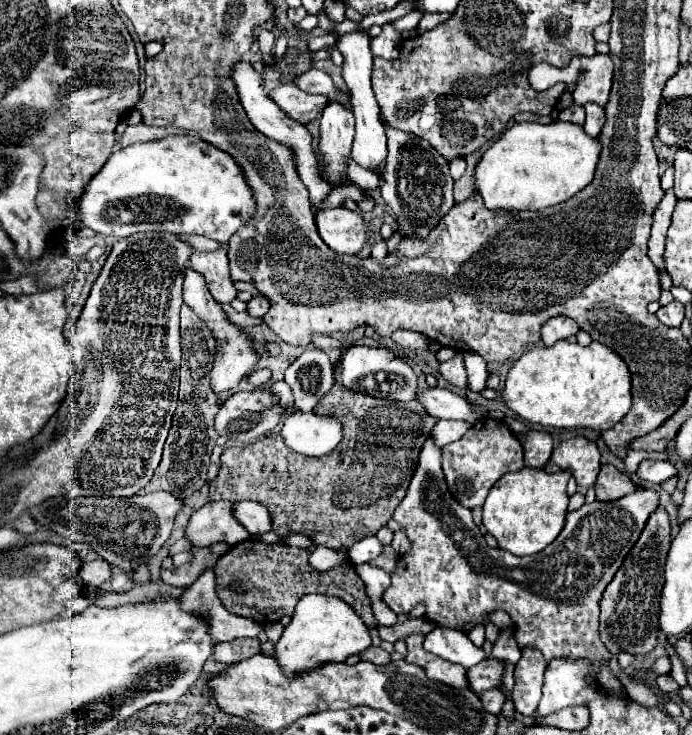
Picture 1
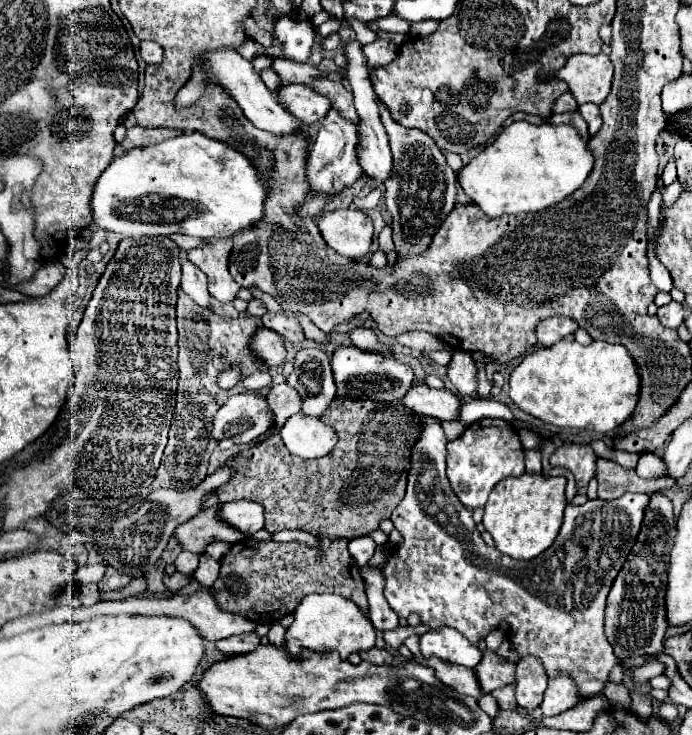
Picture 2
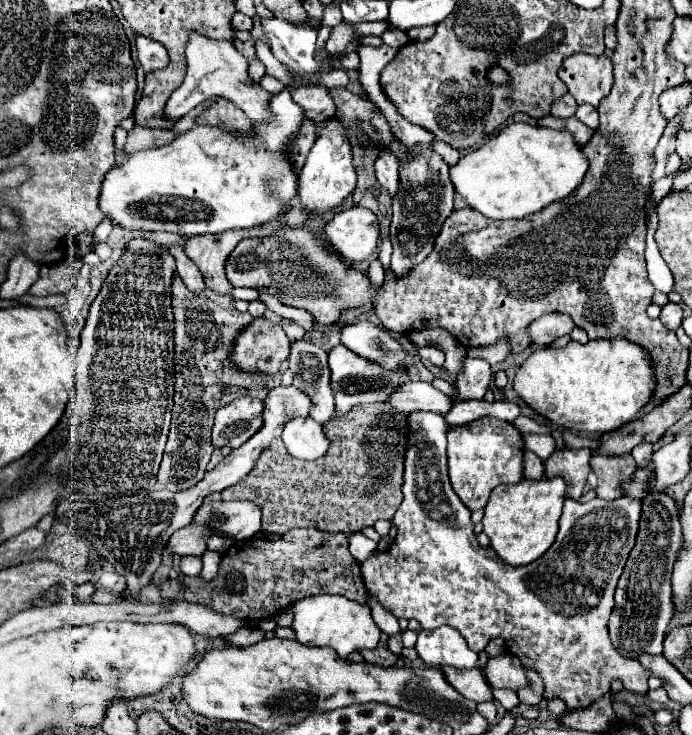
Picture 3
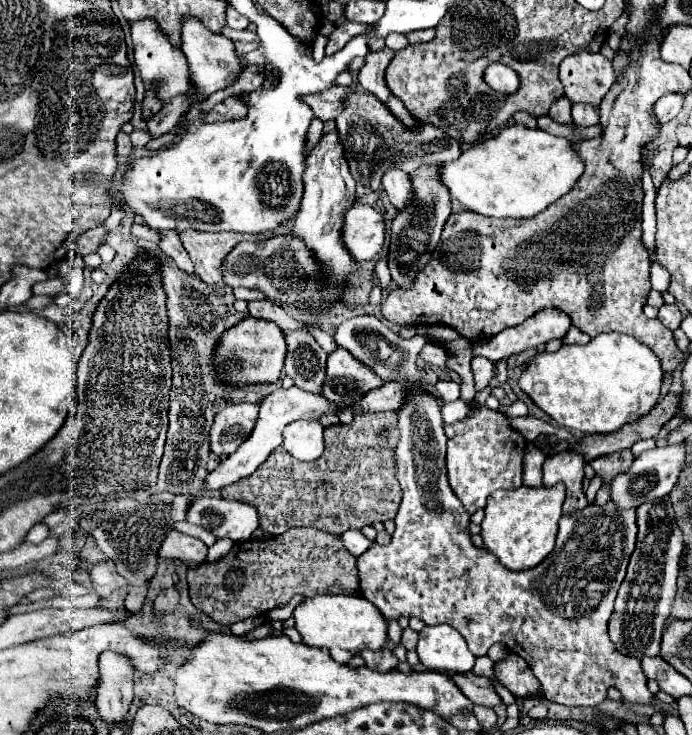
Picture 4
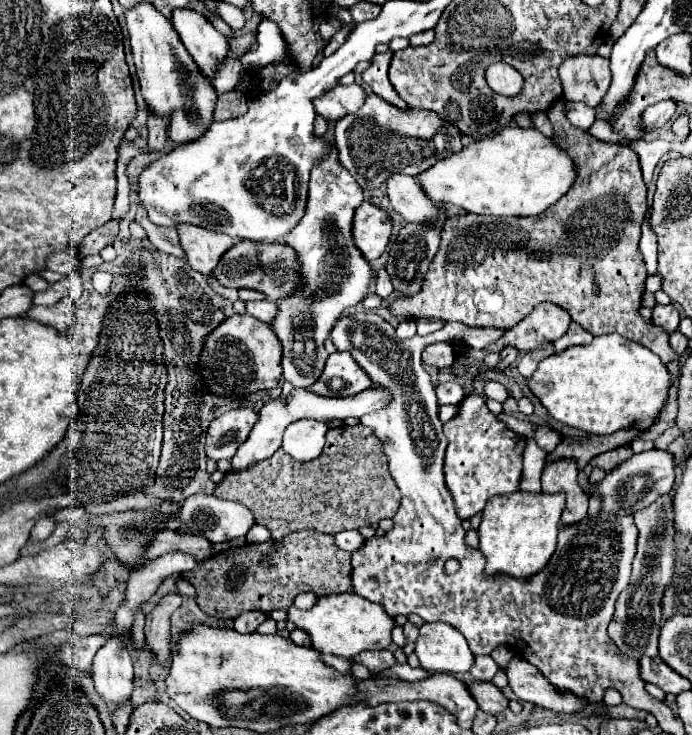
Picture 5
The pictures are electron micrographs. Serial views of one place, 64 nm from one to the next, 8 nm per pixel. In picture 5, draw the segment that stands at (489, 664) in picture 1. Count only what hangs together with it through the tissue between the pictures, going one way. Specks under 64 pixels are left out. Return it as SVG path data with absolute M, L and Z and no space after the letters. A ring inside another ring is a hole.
M514 656L508 664L508 684L512 692L524 700L532 702L534 706L552 710L552 712L562 712L562 714L576 714L582 712L588 706L588 700L564 690L560 692L554 688L548 678L544 678L538 668L534 668L530 662L522 660L520 656Z

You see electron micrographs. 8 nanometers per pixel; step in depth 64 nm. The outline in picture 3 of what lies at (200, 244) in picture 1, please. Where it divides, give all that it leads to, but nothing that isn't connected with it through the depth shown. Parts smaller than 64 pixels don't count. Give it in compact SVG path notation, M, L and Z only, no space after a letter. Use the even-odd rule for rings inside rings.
M140 232L142 238L158 245L184 244L184 236L170 232Z

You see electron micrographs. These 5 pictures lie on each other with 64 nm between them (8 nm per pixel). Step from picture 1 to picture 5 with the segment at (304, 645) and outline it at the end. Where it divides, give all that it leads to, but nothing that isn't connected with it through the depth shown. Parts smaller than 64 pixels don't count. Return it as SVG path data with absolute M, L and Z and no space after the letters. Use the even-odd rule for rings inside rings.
M354 592L328 594L318 600L310 610L288 610L288 620L306 630L312 638L312 646L320 652L338 652L338 656L352 658L364 650L384 650L392 644L394 618L376 602L370 602Z

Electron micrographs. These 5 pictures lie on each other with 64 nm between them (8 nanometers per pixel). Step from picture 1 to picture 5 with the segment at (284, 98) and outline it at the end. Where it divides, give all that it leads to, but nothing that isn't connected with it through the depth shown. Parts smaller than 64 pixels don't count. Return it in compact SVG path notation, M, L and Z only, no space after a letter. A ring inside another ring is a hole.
M338 84L330 92L326 92L324 96L316 98L314 108L316 108L316 114L324 116L326 120L338 122L346 114L356 114L362 108L362 104L366 102L366 98L368 98L368 94L362 86Z

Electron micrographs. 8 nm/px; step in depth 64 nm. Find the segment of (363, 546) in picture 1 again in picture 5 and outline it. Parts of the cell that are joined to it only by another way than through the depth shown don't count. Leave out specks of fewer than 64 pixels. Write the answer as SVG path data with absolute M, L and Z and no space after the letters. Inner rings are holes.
M344 530L340 534L334 536L334 542L340 550L346 550L346 552L354 552L356 548L360 548L360 544L364 542L364 538L360 536L358 530Z

